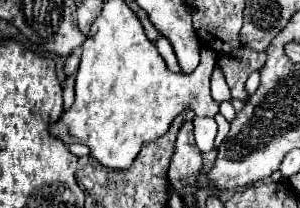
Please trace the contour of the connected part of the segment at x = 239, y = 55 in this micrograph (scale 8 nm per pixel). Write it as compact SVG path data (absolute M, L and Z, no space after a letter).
M239 47L229 55L217 55L215 65L221 67L233 97L247 101L249 95L245 91L245 81L253 71L261 71L265 65L265 53L257 53L249 47Z

